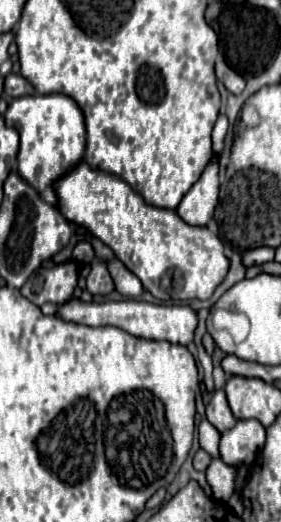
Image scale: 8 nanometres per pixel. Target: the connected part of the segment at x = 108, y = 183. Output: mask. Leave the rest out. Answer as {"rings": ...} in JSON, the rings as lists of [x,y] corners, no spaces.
{"rings":[[[79,162],[75,168],[67,170],[55,184],[55,196],[57,196],[57,208],[65,216],[67,222],[81,226],[89,234],[97,236],[103,244],[107,244],[115,256],[141,280],[143,288],[149,290],[159,300],[189,300],[199,298],[207,300],[217,284],[225,278],[229,260],[223,252],[223,242],[211,228],[201,226],[189,226],[179,218],[175,210],[157,208],[151,204],[145,204],[143,196],[131,190],[125,180],[113,174],[105,174],[103,170],[89,168],[87,162]]]}

